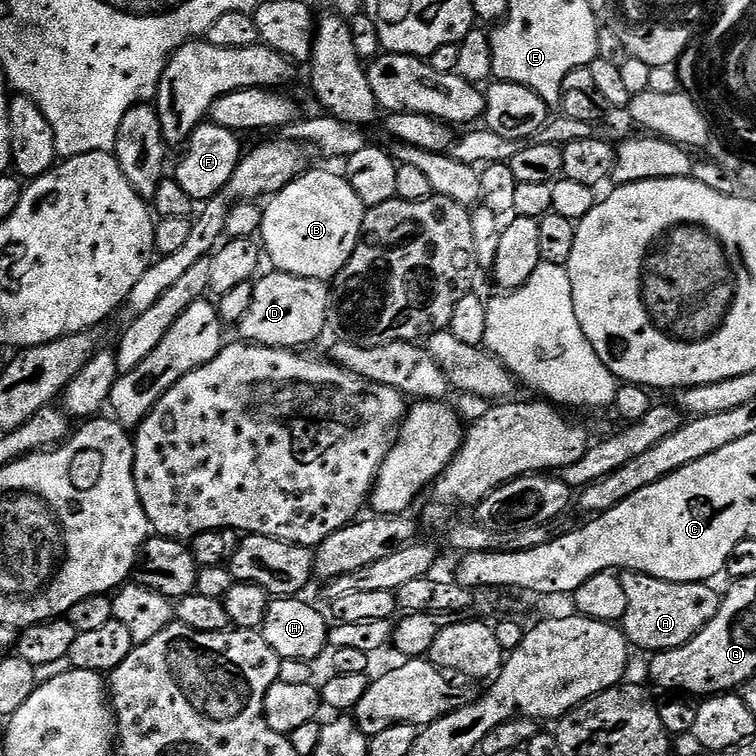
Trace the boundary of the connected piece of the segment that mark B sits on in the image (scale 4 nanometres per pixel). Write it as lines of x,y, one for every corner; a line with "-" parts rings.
305,171
304,175
292,180
282,191
275,193
267,201
268,205
266,203
263,205
264,217
260,223
258,236
262,241
263,255
267,259
268,256
272,259
271,267
275,271
294,274
298,278
314,278
330,282
340,273
342,266
350,262
360,242
360,231
366,209
358,194
354,194
347,179
339,171
336,172

